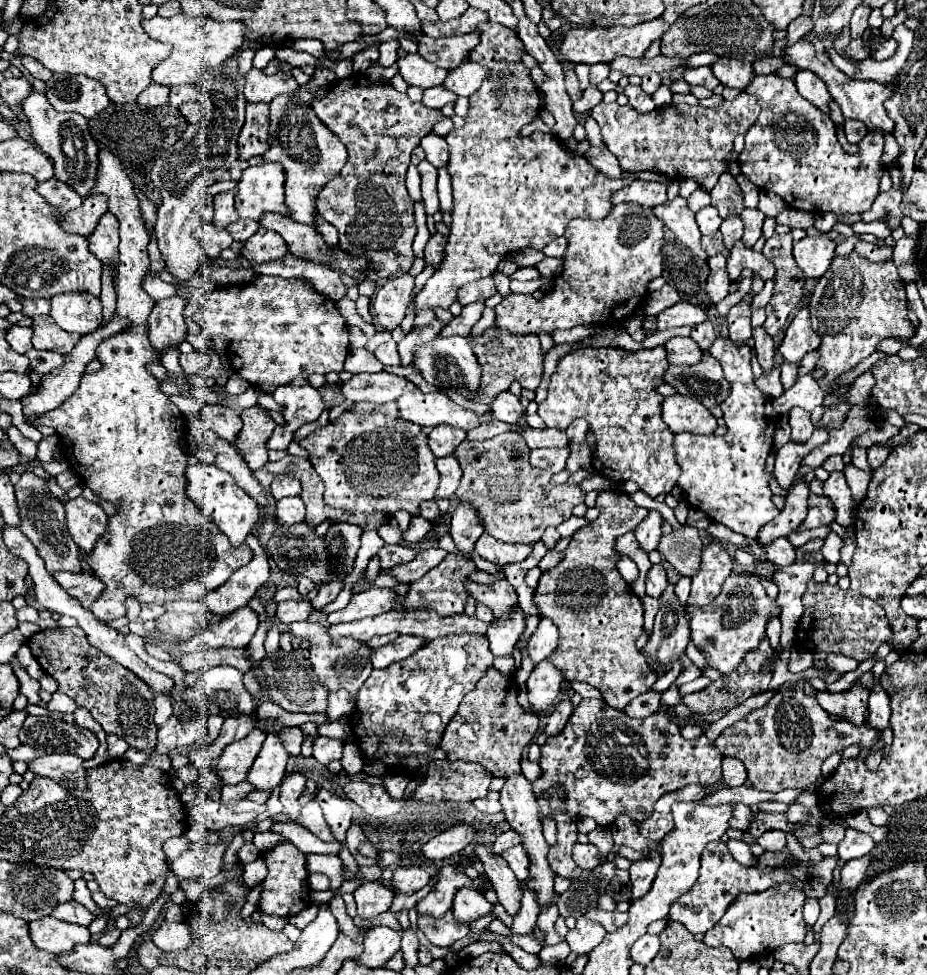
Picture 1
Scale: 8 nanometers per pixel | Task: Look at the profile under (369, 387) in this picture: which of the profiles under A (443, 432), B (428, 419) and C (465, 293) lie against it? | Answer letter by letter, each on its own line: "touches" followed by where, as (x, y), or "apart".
A: apart
B: touches (405, 393)
C: apart

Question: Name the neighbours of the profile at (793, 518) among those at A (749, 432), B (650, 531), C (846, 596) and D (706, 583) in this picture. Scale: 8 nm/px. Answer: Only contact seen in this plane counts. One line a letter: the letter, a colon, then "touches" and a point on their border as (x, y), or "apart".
A: touches (766, 524)
B: apart
C: apart
D: apart

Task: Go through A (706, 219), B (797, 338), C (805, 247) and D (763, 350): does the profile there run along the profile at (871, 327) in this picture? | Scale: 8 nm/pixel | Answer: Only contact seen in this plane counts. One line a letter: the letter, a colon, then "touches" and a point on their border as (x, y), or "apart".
A: apart
B: touches (812, 326)
C: touches (828, 268)
D: apart

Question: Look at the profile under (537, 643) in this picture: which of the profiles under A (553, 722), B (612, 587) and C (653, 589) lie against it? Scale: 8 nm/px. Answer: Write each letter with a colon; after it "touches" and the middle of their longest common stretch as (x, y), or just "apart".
A: apart
B: touches (557, 630)
C: apart

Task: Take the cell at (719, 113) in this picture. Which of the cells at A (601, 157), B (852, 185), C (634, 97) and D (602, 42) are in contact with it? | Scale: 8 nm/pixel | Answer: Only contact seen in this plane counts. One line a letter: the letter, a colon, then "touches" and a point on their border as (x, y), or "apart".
A: touches (615, 157)
B: touches (758, 105)
C: touches (638, 111)
D: apart

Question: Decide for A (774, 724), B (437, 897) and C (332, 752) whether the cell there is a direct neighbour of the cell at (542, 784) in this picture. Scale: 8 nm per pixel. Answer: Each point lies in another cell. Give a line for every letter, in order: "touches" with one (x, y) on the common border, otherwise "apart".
A: touches (718, 749)
B: apart
C: apart

